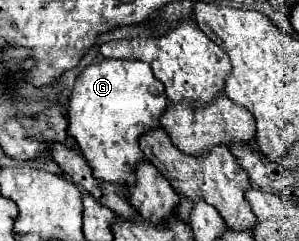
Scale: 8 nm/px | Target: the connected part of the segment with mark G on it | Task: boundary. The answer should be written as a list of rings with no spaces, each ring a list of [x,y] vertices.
[[[102,59],[88,65],[74,83],[70,105],[68,105],[68,135],[76,139],[84,159],[94,171],[96,179],[128,185],[134,181],[134,169],[144,159],[144,153],[138,147],[138,137],[148,129],[160,127],[160,113],[168,107],[164,85],[154,77],[150,65],[140,59]]]

